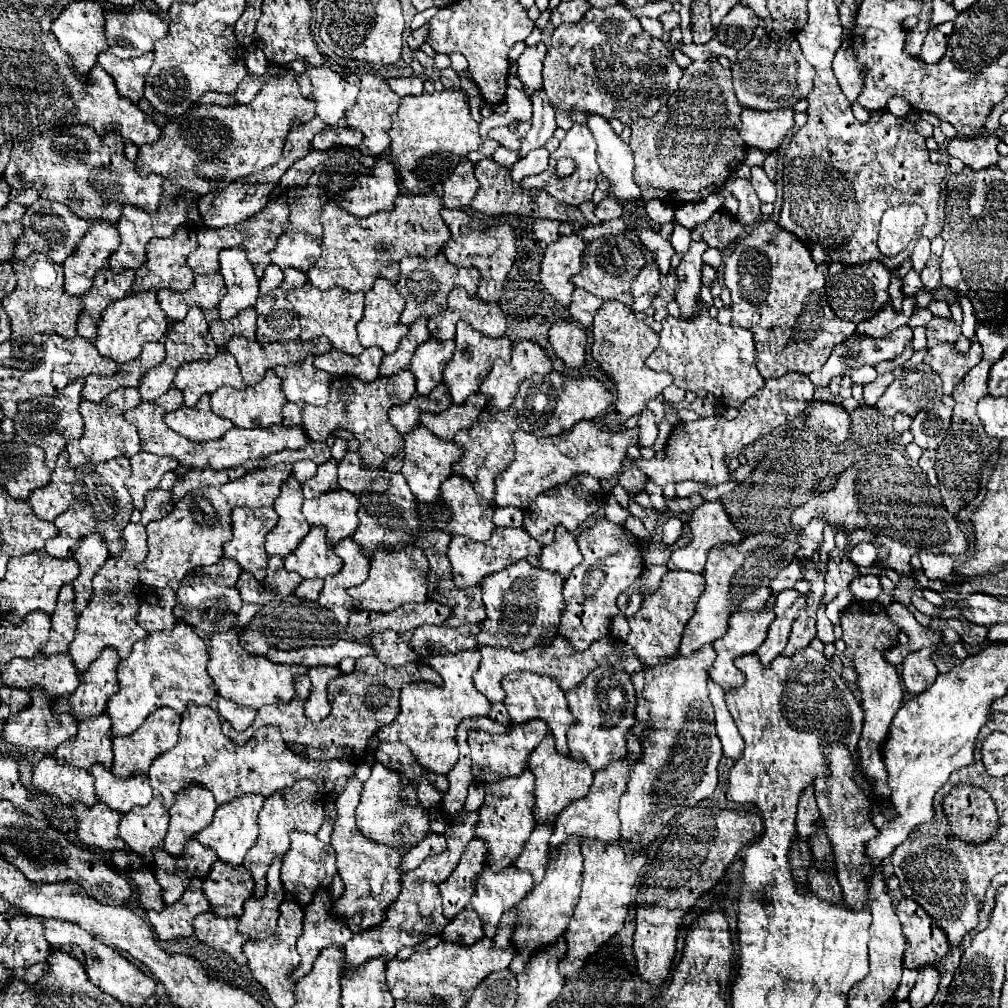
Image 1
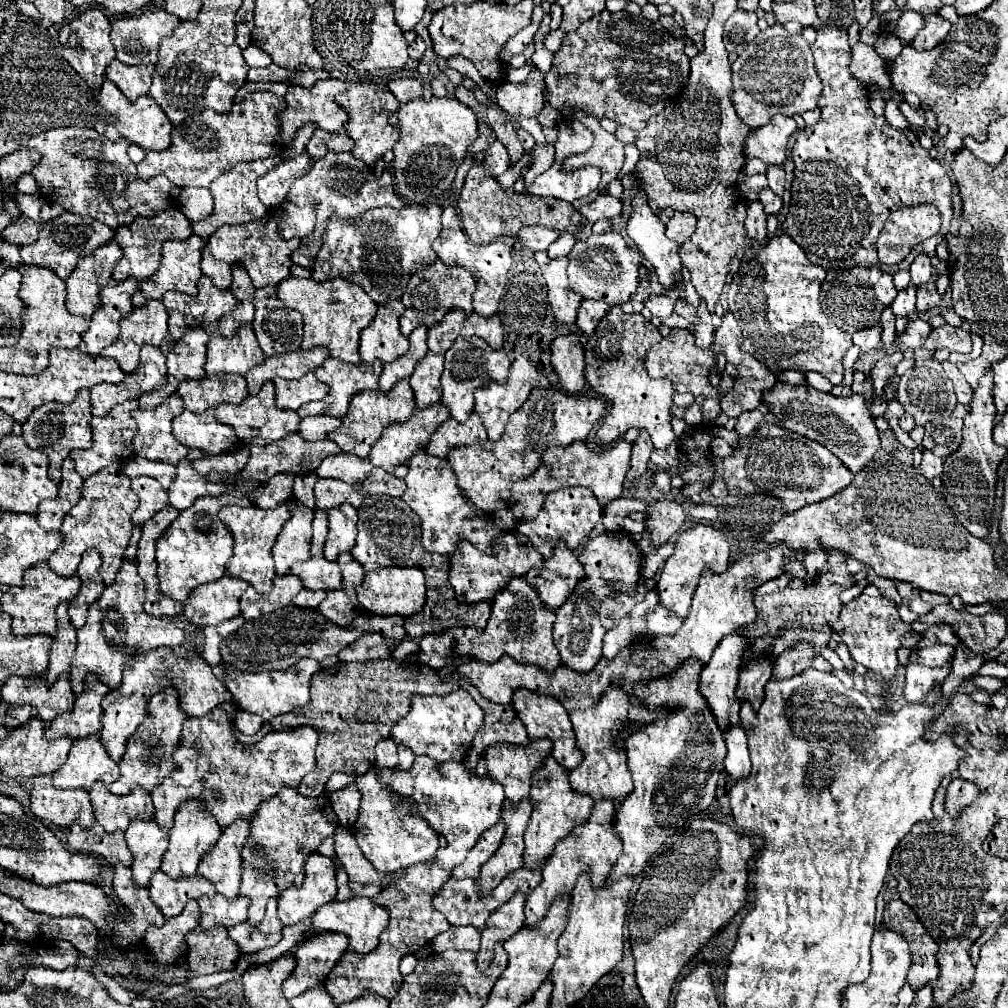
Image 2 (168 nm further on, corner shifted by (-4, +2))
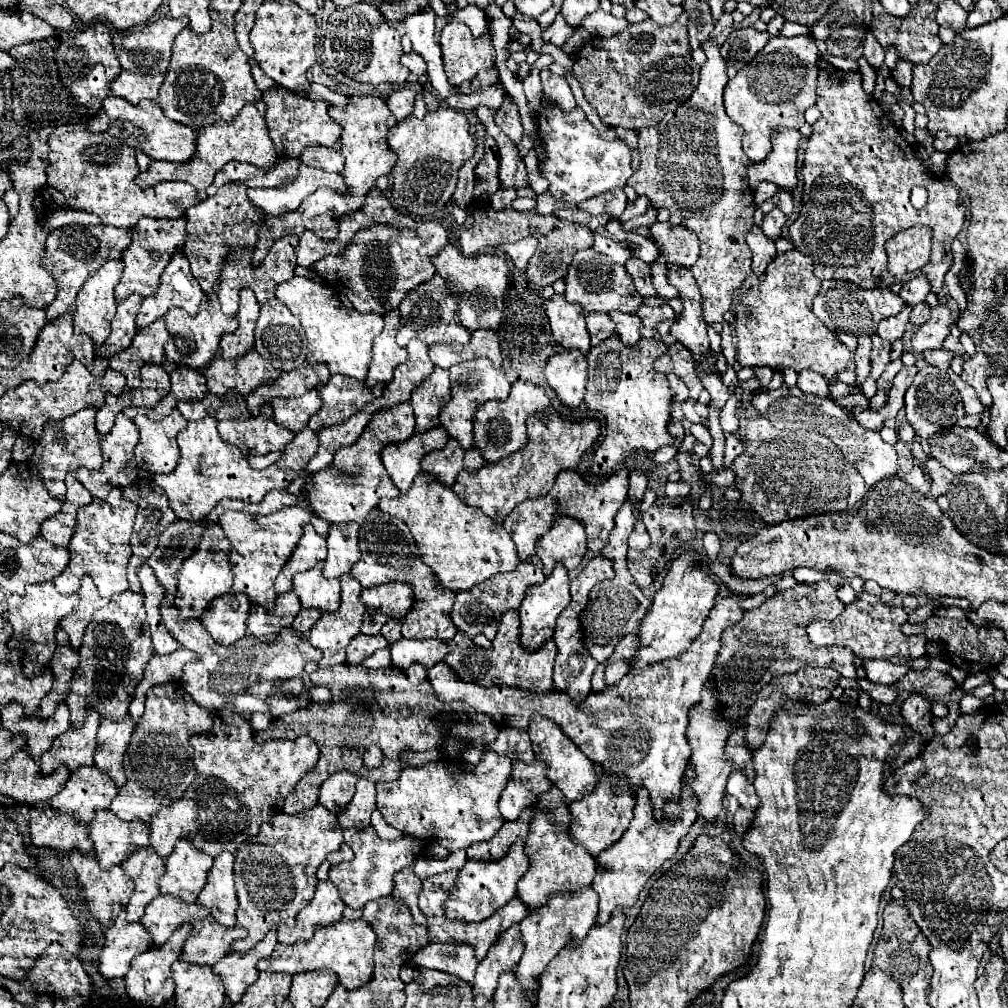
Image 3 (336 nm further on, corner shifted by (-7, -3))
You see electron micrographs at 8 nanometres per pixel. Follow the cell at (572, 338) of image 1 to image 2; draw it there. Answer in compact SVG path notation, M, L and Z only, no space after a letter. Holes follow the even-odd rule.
M577 334L557 336L551 342L551 366L559 376L559 382L567 394L577 394L585 386L583 378L585 358Z

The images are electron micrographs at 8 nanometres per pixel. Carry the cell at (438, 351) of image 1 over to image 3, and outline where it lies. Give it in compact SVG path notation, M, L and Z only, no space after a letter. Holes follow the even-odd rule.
M434 367L432 375L426 377L414 391L410 405L414 407L414 417L416 417L416 431L428 431L438 423L438 413L440 409L448 403L450 399L450 379L448 371Z

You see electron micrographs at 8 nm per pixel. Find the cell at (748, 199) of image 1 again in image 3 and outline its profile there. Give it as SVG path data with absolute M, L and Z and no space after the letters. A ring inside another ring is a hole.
M754 225L748 235L746 235L746 243L748 247L752 249L754 253L754 263L752 263L752 271L762 277L762 273L766 271L768 263L776 257L776 247L774 247L774 241L768 239L762 229L758 225Z

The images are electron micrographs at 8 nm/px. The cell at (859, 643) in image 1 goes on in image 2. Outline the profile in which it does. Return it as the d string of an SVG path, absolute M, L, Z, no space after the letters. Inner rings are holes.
M861 594L859 598L843 604L841 614L837 622L833 622L833 630L839 632L843 642L849 646L851 658L875 674L883 676L885 680L895 678L895 670L899 666L897 662L897 650L899 648L917 648L921 634L917 634L909 624L905 624L899 618L897 604L891 602L889 598L871 598L867 594Z

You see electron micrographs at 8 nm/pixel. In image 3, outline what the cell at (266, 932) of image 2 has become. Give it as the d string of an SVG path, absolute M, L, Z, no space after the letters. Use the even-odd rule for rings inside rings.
M270 929L266 933L266 937L250 951L246 953L236 953L230 951L226 953L212 969L218 971L218 975L224 979L224 987L226 987L226 995L230 997L232 1003L238 1003L246 991L246 987L254 985L258 979L258 971L256 971L256 963L260 959L266 959L268 955L272 955L274 947L278 943L276 937L276 929Z

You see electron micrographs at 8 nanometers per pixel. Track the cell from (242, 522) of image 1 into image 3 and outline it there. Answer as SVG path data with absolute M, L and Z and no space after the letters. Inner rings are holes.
M292 505L292 507L282 507L280 511L272 515L250 515L242 511L226 511L220 515L218 525L224 529L224 535L230 539L230 563L232 563L232 573L234 573L234 583L232 583L232 593L246 593L252 603L268 603L268 599L274 599L274 579L292 555L300 531L304 523L310 523L312 513Z

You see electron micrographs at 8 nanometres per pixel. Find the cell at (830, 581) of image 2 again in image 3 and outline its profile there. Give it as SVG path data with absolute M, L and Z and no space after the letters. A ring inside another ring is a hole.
M830 571L830 573L826 573L824 581L810 583L810 585L796 585L794 589L780 591L774 597L766 599L760 607L746 611L744 619L736 627L724 631L722 649L718 651L718 659L716 659L716 667L714 667L712 677L716 679L716 687L720 687L720 701L724 703L724 713L728 713L730 721L742 721L746 717L746 711L756 701L756 693L764 687L764 683L768 683L776 675L796 673L798 669L804 669L804 667L830 667L840 673L842 677L856 679L852 650L838 646L814 647L814 643L808 639L808 633L806 633L806 627L812 621L816 621L816 619L830 619L832 621L844 611L846 605L838 599L836 591L845 582L846 579L842 575Z

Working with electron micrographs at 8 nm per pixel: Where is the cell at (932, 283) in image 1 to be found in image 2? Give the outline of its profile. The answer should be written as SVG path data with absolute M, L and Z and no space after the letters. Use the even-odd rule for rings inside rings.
M921 284L917 288L917 312L925 312L931 310L935 306L939 306L941 296L937 294L935 284Z

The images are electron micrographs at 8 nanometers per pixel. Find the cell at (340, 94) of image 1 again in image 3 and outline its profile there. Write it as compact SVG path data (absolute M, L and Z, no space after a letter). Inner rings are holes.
M272 87L270 91L262 93L262 99L266 101L266 125L270 131L270 137L274 139L274 147L280 157L300 157L304 147L308 145L326 145L334 147L340 139L342 127L328 115L328 103L326 101L310 101L302 99L292 91L286 91L282 87Z

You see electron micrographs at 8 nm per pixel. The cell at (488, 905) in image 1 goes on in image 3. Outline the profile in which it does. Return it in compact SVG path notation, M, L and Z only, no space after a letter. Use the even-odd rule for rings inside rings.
M514 923L506 931L502 931L496 943L490 947L488 955L478 963L474 977L474 1003L482 1007L496 991L496 983L502 971L512 969L524 951L524 941L520 939L520 927Z

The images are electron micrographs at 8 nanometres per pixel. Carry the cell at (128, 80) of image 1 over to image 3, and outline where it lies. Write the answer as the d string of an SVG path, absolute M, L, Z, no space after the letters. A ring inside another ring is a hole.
M120 71L120 75L110 83L110 91L132 105L138 105L142 99L156 99L162 81L164 75L132 75L128 71Z

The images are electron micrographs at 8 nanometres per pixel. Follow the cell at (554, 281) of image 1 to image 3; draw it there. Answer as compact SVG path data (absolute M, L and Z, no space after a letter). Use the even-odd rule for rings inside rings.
M554 295L546 301L546 315L550 321L552 335L566 349L578 349L588 353L590 337L584 323L584 309L580 305L570 305L564 295Z

